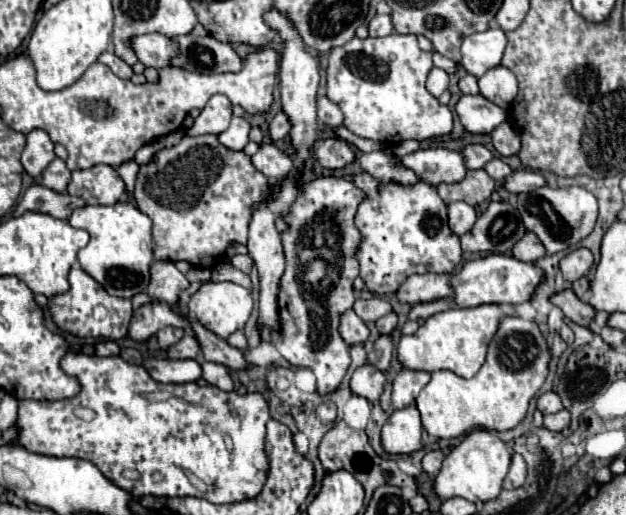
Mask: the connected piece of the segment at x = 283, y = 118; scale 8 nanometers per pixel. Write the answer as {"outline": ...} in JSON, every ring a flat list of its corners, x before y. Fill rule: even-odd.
{"outline":[[278,112,272,118,272,124,270,124,270,136,272,136,272,140,286,138,290,134,290,128,292,128,292,122,288,120,288,116,284,112]]}

